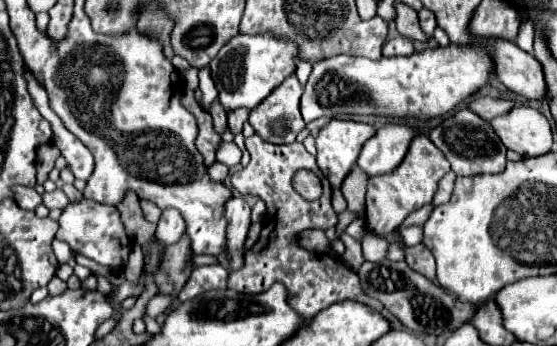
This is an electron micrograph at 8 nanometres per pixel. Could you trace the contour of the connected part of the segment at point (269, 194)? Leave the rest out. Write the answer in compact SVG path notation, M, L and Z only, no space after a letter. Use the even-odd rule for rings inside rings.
M255 134L245 140L245 148L251 154L251 162L247 168L237 170L231 176L231 186L241 194L257 194L267 204L267 216L265 216L267 224L262 228L261 238L257 240L257 244L245 252L243 268L237 272L231 272L229 288L241 294L259 294L269 290L275 282L283 282L289 290L291 306L297 308L297 312L305 320L311 320L327 306L341 300L357 300L381 312L383 304L379 300L373 300L371 296L365 296L365 292L361 292L359 276L353 270L349 270L341 260L319 256L297 246L295 238L299 232L309 228L325 230L337 224L337 214L331 206L331 186L321 174L315 162L315 156L311 156L305 150L305 146L299 142L287 144L287 146L275 146L275 144L263 142ZM301 168L315 172L323 184L323 194L315 202L309 202L303 196L299 196L291 184L293 174Z

